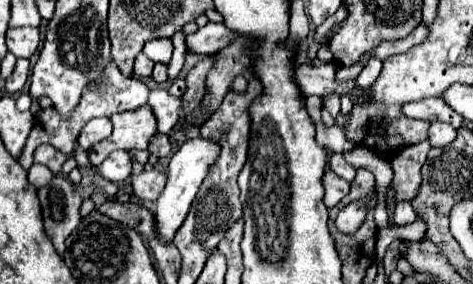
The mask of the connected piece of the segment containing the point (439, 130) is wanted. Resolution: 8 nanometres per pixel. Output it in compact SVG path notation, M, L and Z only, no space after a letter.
M432 123L428 131L428 141L432 147L446 147L456 139L456 131L446 123Z

